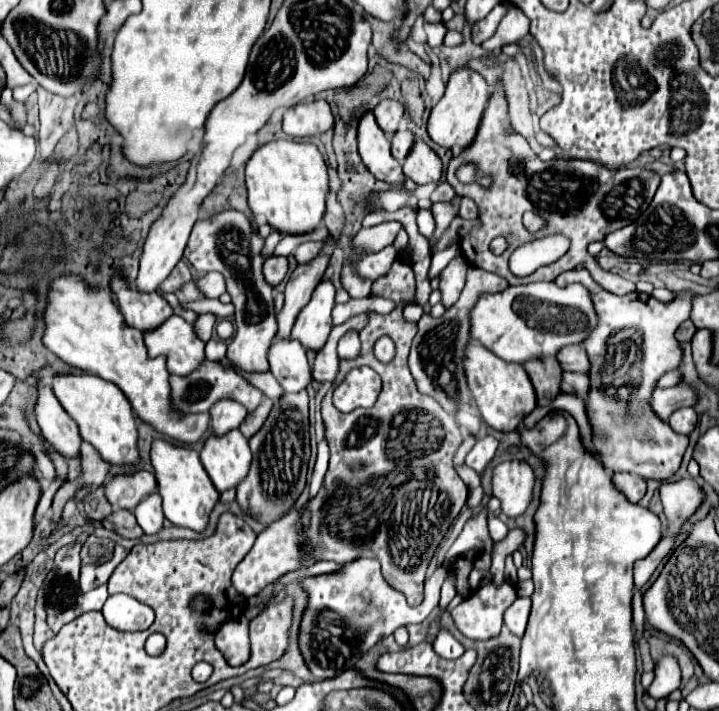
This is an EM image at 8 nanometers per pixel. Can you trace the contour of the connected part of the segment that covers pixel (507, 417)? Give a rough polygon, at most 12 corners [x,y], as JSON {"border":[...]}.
{"border":[[479,341],[467,343],[463,369],[483,421],[515,427],[535,409],[519,363]]}

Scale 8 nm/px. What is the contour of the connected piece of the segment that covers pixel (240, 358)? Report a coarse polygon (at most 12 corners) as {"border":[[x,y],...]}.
{"border":[[247,215],[195,223],[185,259],[235,305],[227,357],[267,371],[277,333],[263,239]]}

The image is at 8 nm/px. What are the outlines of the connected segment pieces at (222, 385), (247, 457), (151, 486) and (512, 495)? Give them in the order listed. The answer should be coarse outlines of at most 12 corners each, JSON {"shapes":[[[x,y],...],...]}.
{"shapes":[[[203,361],[191,375],[171,375],[181,415],[235,399],[253,411],[263,393],[231,369]],[[239,429],[211,435],[201,463],[221,493],[251,465]],[[153,473],[115,475],[105,483],[113,509],[129,509],[155,493]],[[511,459],[493,469],[507,517],[529,507],[535,473]]]}

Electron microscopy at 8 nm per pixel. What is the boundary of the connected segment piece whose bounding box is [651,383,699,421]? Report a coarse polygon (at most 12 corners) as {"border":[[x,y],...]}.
{"border":[[689,383],[655,389],[651,403],[667,421],[675,409],[699,401]]}

